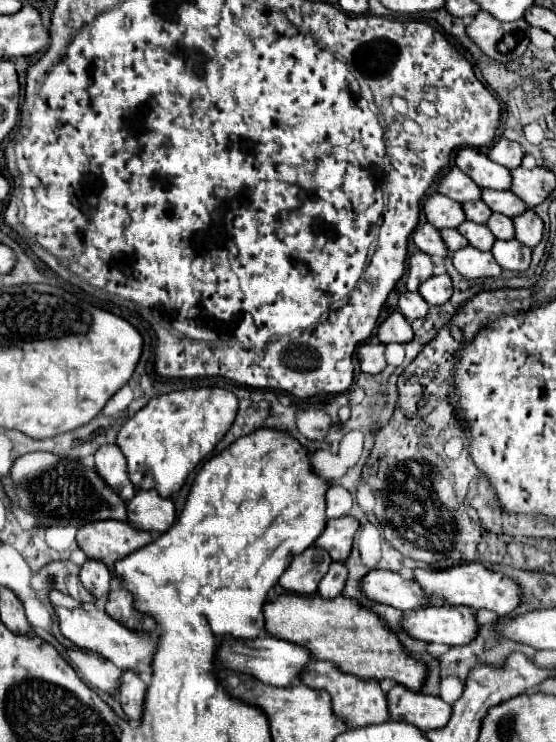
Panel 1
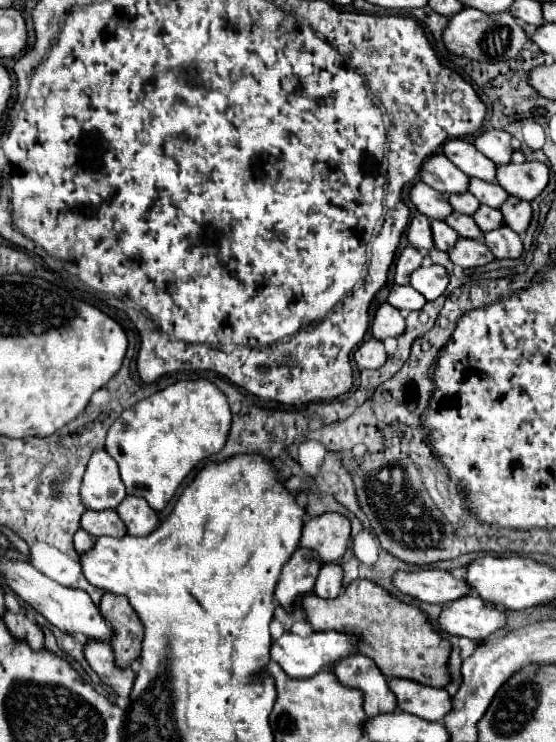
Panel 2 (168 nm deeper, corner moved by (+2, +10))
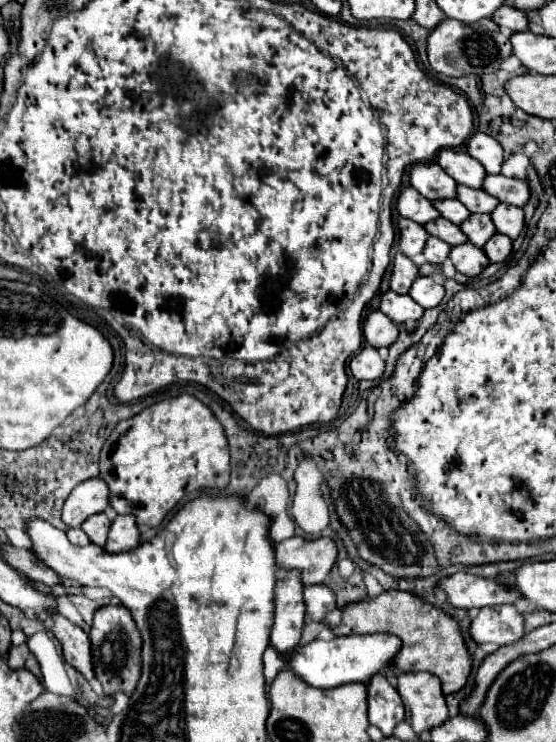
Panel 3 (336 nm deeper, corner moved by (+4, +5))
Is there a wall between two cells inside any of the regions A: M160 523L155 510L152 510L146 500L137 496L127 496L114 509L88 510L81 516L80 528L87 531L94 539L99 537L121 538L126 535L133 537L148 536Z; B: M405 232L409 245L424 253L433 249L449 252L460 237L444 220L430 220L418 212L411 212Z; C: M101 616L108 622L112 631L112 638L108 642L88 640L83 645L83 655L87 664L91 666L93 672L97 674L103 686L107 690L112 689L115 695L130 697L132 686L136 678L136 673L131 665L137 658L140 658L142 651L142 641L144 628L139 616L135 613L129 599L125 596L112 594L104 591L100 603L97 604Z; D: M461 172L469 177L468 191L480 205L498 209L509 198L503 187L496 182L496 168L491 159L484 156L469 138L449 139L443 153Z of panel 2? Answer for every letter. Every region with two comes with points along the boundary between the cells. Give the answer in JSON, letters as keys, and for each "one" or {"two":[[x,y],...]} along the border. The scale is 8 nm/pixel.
{"A":{"two":[[115,509],[118,517],[124,523],[127,534]]},"B":{"two":[[431,220],[430,230],[434,248]]},"C":{"two":[[108,642],[113,654],[114,664],[121,668],[130,667]]},"D":{"two":[[469,178],[474,176],[485,181],[495,181]]}}

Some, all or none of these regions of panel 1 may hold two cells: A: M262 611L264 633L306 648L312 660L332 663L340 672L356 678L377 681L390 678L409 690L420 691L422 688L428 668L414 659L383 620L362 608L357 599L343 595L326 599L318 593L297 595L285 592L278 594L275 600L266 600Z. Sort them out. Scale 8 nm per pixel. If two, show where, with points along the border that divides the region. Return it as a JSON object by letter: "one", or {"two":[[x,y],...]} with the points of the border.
{"A":"one"}

